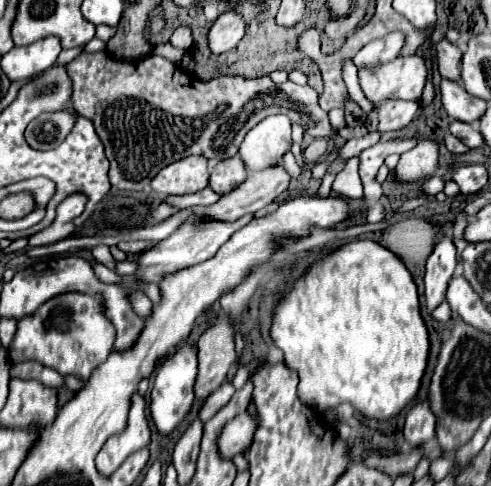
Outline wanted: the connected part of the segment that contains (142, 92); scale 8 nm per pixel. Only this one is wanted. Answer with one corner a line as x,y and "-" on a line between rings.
104,51
98,53
82,53
74,61
68,63
68,73
74,83
72,103
74,109
88,117
100,141
104,143
106,157
110,161
110,183
120,191
142,191
148,187
150,179
166,165
190,157
204,155
206,159
228,159
238,153
238,147
244,135
264,117
274,113
284,113
292,121
302,123
306,133
312,137
330,137
332,127
328,121
328,113
318,105
318,93
304,85
282,83
276,85
270,77
216,77
204,82
196,79
192,73
184,73
180,67
170,61
150,53
140,61
118,61

